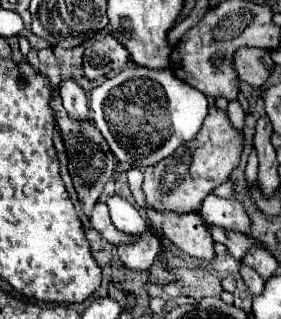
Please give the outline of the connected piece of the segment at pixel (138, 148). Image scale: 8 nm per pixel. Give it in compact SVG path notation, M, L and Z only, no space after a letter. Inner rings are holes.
M133 67L117 73L91 91L91 119L123 163L145 169L169 157L183 143L191 141L207 117L207 97L191 85L179 81L169 69L151 71Z

